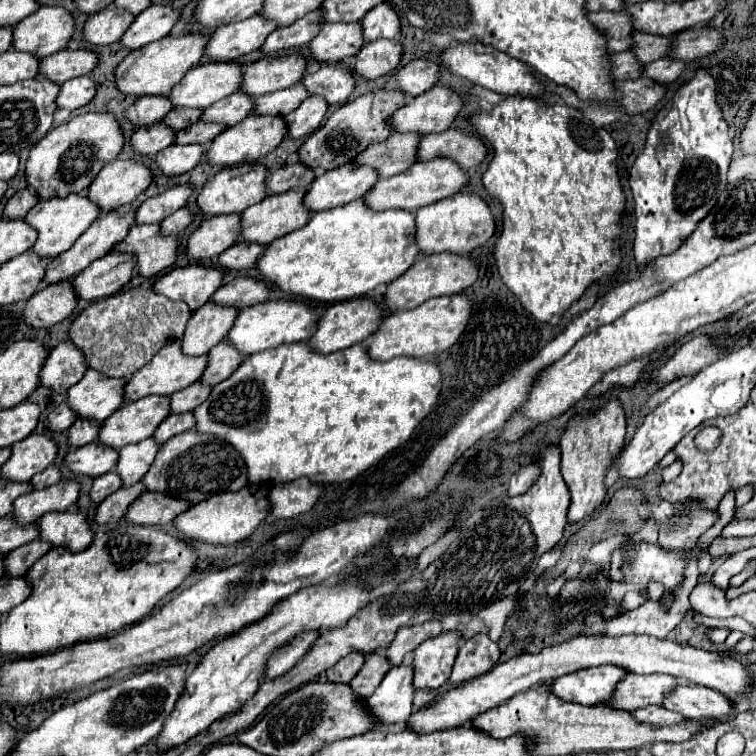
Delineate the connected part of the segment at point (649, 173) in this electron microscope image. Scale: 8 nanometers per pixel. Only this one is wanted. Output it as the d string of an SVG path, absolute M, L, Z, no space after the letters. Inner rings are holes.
M697 69L695 77L685 81L667 101L667 105L655 113L655 119L647 131L647 141L643 153L637 157L629 173L629 185L635 199L635 259L637 265L645 265L659 255L673 253L683 239L687 239L695 225L711 211L717 203L719 193L727 185L727 169L733 155L733 141L729 137L729 127L723 119L721 107L717 105L715 79L707 69Z

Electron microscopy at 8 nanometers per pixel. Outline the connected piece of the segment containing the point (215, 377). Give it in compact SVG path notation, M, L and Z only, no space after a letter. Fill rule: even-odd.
M223 341L219 345L215 345L207 353L207 359L209 361L207 361L207 367L205 367L203 375L199 377L199 383L211 385L211 387L217 385L219 381L227 379L233 373L233 369L237 369L239 363L243 361L243 357L239 355L239 351L233 349L227 343L223 343Z

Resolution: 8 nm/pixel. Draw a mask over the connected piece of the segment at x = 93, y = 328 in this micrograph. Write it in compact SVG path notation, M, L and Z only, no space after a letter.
M141 285L91 303L73 319L69 341L83 351L89 369L105 373L107 377L129 379L137 369L151 361L167 341L175 341L183 335L189 317L191 309L183 301L171 301L153 293L151 287Z

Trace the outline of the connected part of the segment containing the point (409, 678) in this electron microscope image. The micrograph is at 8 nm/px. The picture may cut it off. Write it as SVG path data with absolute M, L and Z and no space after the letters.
M395 665L367 699L367 709L375 713L381 725L407 721L413 713L413 693L415 687L411 665Z

